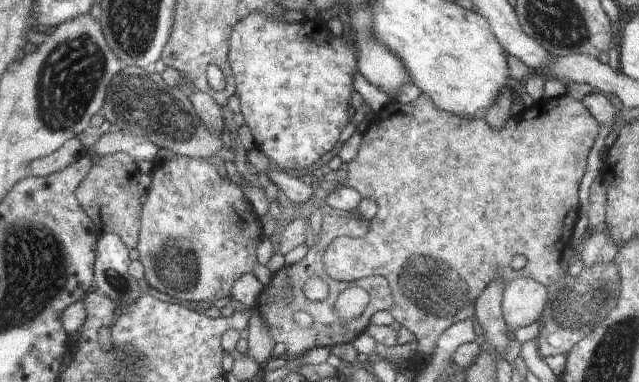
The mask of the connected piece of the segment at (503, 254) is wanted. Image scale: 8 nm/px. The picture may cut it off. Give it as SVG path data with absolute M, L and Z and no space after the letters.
M566 83L565 95L556 98L543 98L525 107L523 112L516 117L510 117L501 130L493 130L485 120L485 117L461 117L440 110L433 106L433 98L429 94L422 93L416 100L409 104L401 104L397 99L390 102L373 114L370 125L361 135L361 144L355 158L349 162L346 187L354 189L362 198L373 198L377 202L377 213L370 221L371 229L363 238L338 237L329 244L324 253L324 271L333 281L354 282L364 279L373 279L375 276L385 276L393 305L388 309L393 319L395 318L463 318L457 322L465 322L475 316L475 303L477 298L487 289L489 282L503 282L507 285L511 280L520 278L522 272L511 268L513 256L521 255L528 260L524 274L528 278L543 284L556 284L563 280L563 270L560 268L562 252L568 249L574 227L579 218L580 200L578 190L587 168L587 154L597 138L599 124L597 120L587 112L587 108L581 104L585 95L594 93L594 88L589 84Z

